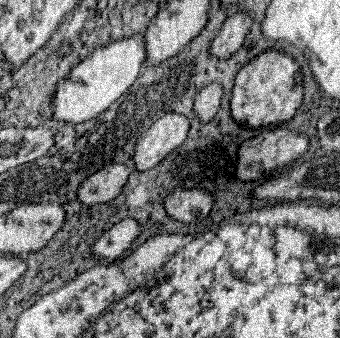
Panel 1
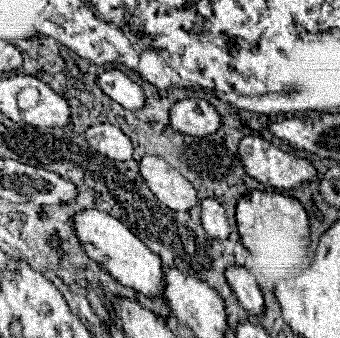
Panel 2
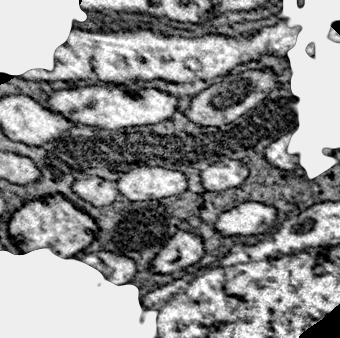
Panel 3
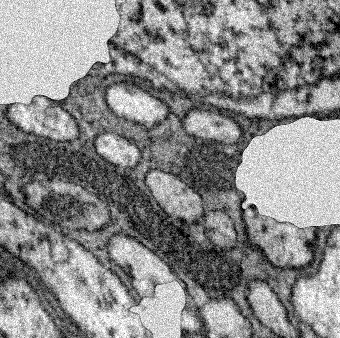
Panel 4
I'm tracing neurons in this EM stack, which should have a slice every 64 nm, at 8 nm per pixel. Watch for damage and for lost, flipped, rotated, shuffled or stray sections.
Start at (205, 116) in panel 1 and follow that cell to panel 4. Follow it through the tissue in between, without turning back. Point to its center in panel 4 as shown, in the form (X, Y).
(219, 226)

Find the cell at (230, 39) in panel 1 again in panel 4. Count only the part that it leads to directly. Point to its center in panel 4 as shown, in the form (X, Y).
(265, 305)

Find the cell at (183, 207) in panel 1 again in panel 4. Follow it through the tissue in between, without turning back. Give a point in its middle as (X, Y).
(206, 126)

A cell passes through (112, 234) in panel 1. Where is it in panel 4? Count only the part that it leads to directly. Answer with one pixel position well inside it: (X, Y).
(129, 102)

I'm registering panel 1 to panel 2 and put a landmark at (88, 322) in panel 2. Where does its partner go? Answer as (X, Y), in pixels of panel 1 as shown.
(81, 5)

